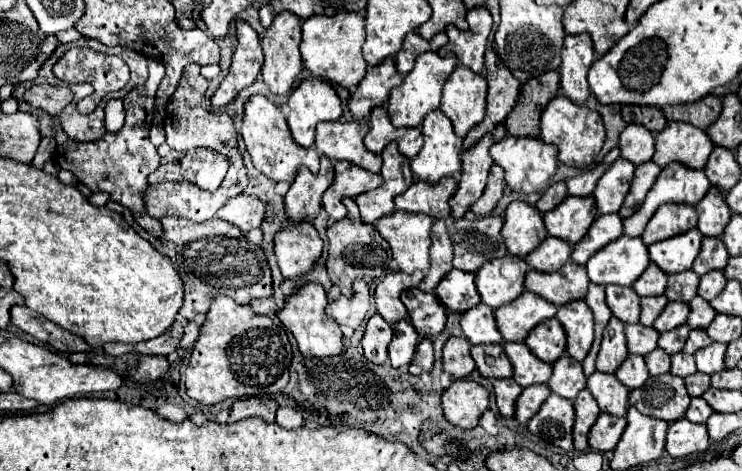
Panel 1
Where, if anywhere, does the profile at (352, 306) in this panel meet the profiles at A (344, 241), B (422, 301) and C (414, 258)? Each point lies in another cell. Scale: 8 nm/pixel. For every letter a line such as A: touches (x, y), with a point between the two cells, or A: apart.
A: touches (348, 296)
B: apart
C: apart

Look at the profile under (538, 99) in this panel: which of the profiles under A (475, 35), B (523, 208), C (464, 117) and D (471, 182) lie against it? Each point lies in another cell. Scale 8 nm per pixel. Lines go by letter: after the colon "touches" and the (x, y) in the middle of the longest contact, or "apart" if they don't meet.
A: apart
B: apart
C: apart
D: touches (505, 128)

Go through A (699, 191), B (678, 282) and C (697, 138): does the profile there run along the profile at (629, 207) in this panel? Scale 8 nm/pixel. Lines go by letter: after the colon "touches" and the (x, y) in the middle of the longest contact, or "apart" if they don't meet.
A: touches (645, 196)
B: apart
C: touches (656, 163)

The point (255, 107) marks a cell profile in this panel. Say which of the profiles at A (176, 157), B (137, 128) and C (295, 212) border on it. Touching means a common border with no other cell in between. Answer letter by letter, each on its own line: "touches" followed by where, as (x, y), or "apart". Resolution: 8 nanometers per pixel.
A: apart
B: apart
C: touches (308, 169)

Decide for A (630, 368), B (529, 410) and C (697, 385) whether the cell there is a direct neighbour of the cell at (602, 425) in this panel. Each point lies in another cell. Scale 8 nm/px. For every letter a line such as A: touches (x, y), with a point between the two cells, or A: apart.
A: apart
B: apart
C: apart

